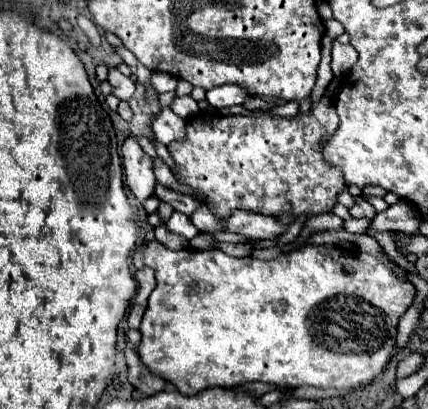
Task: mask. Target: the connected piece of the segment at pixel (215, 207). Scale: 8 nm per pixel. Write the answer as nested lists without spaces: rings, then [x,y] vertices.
[[[322,97],[318,103],[314,103],[308,115],[298,113],[292,119],[276,117],[270,111],[262,111],[258,115],[226,115],[208,119],[204,113],[198,113],[186,121],[186,137],[168,145],[168,151],[176,163],[172,173],[180,185],[188,185],[196,193],[196,199],[204,197],[204,205],[220,221],[228,219],[236,209],[268,217],[280,217],[284,213],[294,217],[330,213],[338,203],[338,195],[346,189],[342,171],[326,163],[322,157],[322,143],[330,139],[336,127],[336,107],[328,97]]]

